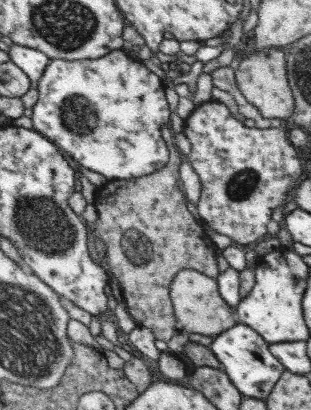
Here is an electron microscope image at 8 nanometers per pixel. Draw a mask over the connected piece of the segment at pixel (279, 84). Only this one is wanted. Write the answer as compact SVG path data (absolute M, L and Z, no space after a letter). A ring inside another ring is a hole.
M265 48L258 52L250 51L240 56L238 68L233 77L242 96L255 106L262 118L288 118L294 108L294 99L287 83L285 54L283 50Z

